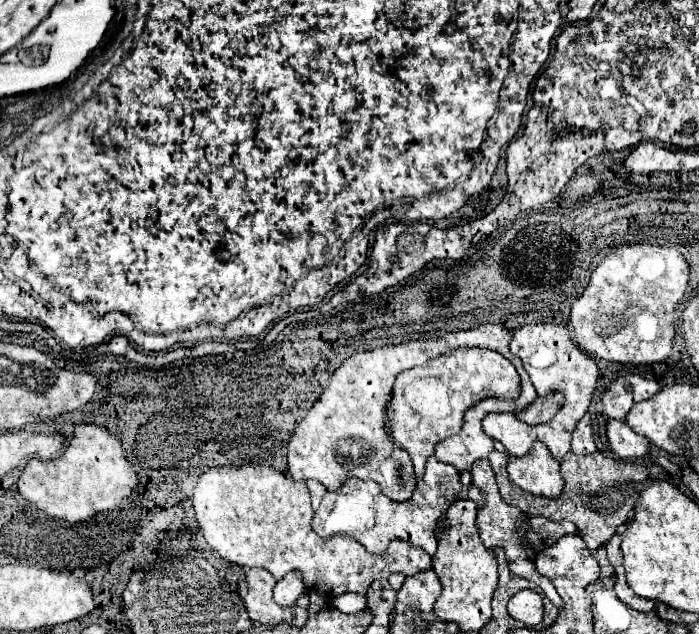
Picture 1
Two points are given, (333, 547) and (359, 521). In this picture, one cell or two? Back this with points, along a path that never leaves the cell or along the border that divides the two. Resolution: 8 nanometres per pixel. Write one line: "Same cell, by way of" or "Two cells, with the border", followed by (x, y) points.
Two cells, with the border (313, 510), (312, 527), (321, 538), (330, 538), (336, 535), (352, 536), (372, 553), (386, 552), (388, 545), (396, 539), (406, 540), (410, 543)

